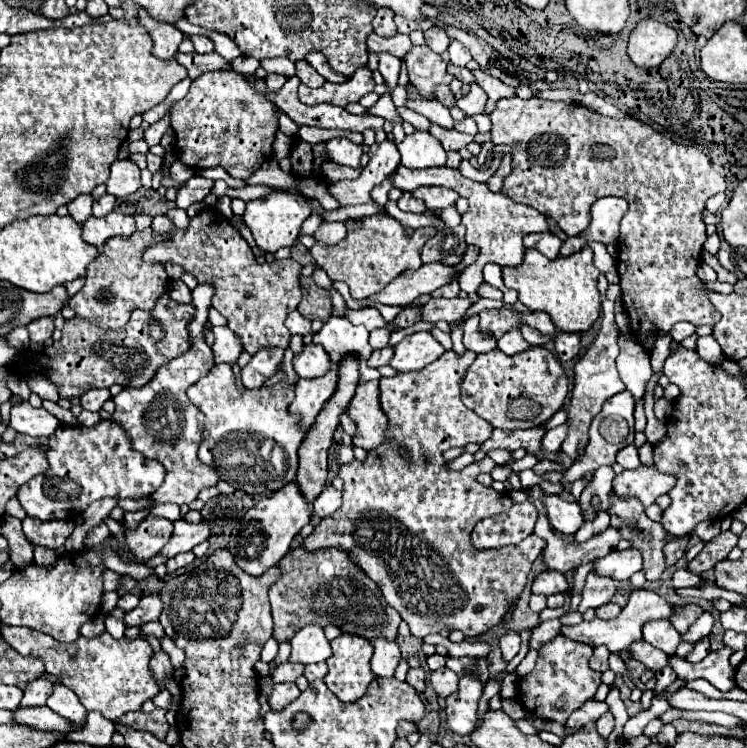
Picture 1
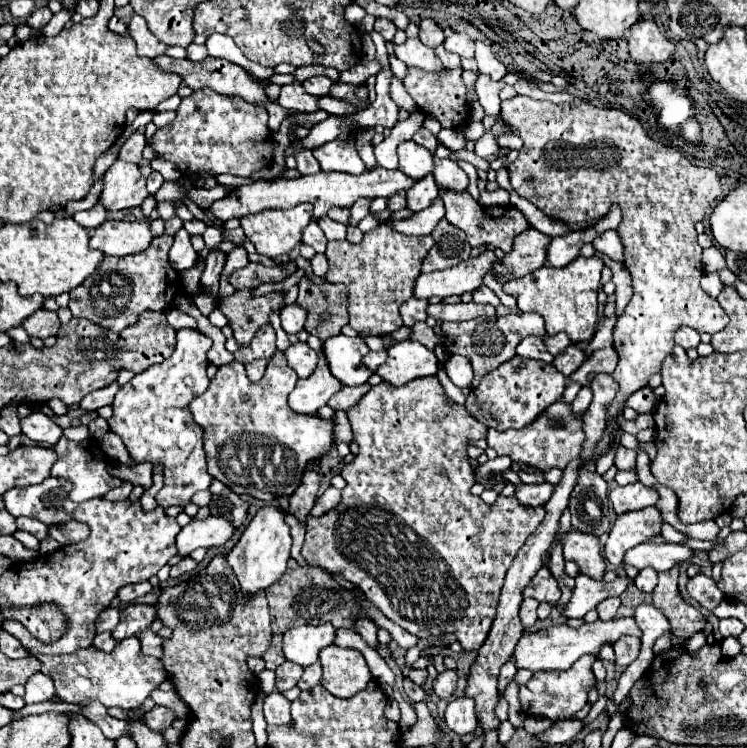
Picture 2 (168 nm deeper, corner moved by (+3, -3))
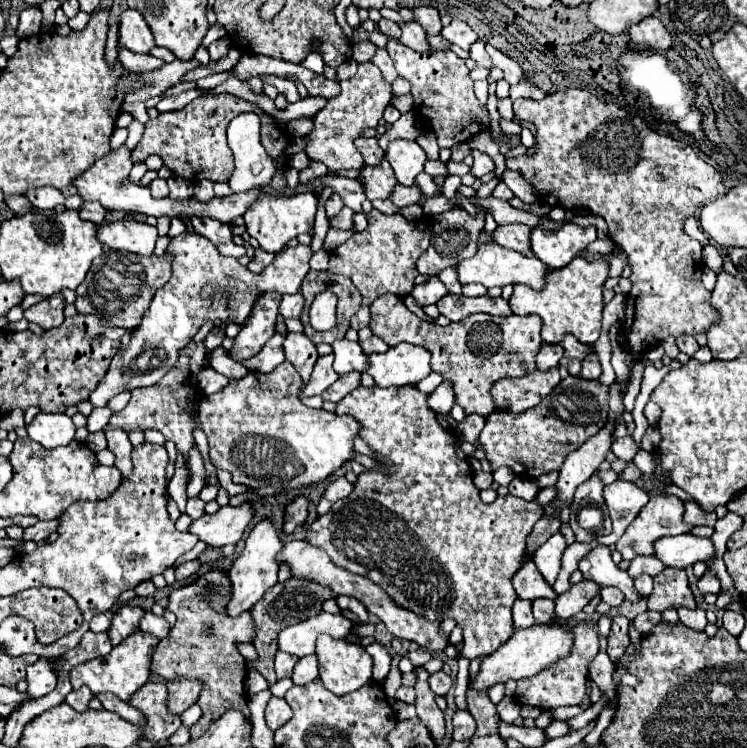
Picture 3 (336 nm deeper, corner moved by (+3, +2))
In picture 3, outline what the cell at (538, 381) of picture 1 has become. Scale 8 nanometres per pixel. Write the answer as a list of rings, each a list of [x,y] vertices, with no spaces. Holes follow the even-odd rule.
[[[534,369],[524,377],[502,377],[498,379],[490,393],[498,411],[524,413],[530,407],[536,407],[556,385],[560,383],[558,369],[540,371]]]

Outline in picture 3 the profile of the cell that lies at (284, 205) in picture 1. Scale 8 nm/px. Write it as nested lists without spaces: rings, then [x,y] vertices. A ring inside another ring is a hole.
[[[302,193],[302,195],[294,195],[292,199],[260,199],[254,207],[246,211],[244,221],[246,221],[246,231],[250,233],[250,237],[256,239],[264,251],[278,253],[296,235],[312,231],[314,213],[316,213],[316,195]]]

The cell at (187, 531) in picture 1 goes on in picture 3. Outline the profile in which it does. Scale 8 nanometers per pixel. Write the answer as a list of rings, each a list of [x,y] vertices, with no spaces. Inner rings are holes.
[[[248,503],[240,507],[226,505],[220,507],[214,515],[202,515],[200,519],[192,521],[188,531],[210,547],[224,547],[228,543],[234,545],[240,541],[244,529],[248,527],[252,513],[252,505]]]

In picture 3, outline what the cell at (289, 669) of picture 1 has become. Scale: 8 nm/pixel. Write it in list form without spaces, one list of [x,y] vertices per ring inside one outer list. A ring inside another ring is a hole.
[[[278,651],[278,653],[276,653],[276,677],[278,677],[278,679],[290,677],[296,663],[298,663],[298,657]]]

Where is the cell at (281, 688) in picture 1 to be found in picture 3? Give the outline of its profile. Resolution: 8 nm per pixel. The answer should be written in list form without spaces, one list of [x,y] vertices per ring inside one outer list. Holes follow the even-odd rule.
[[[272,697],[268,701],[268,705],[266,705],[266,723],[268,723],[268,727],[272,731],[282,727],[290,717],[292,717],[292,709],[290,709],[290,705],[284,699]]]

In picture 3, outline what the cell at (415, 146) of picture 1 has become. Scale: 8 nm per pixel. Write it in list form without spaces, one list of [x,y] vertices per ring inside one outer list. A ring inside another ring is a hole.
[[[396,139],[396,141],[390,141],[390,145],[386,149],[386,159],[390,161],[390,165],[394,169],[398,183],[412,185],[416,175],[424,171],[426,153],[416,141]]]

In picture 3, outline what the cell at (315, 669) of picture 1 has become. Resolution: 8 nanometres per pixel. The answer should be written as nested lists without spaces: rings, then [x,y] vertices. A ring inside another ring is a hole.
[[[316,655],[302,657],[294,667],[294,675],[292,675],[294,685],[308,685],[314,679],[318,679],[318,659],[316,659]]]

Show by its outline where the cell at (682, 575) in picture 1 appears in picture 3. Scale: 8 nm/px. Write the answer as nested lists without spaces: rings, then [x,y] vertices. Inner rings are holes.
[[[706,571],[700,579],[698,579],[698,589],[700,589],[700,593],[714,593],[714,595],[718,595],[720,593],[720,581],[718,581],[718,577],[712,573],[712,571]]]

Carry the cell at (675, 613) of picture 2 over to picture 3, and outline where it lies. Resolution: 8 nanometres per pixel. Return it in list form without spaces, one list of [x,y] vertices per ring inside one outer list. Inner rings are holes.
[[[664,569],[658,577],[654,577],[654,591],[648,597],[650,611],[666,611],[666,609],[696,609],[694,595],[688,587],[686,571]]]

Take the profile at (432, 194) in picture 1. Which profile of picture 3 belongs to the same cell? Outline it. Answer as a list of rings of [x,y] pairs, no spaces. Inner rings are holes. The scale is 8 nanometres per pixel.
[[[396,185],[396,189],[392,191],[390,199],[392,199],[392,203],[394,203],[396,207],[406,207],[406,205],[420,203],[422,191],[420,191],[418,185],[410,185],[410,187],[406,187],[406,185]]]

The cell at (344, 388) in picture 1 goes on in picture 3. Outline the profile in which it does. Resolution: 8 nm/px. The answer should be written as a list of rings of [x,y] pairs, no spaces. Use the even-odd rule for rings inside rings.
[[[298,495],[288,507],[284,517],[284,533],[292,533],[296,525],[304,523],[308,517],[308,499],[304,495]]]

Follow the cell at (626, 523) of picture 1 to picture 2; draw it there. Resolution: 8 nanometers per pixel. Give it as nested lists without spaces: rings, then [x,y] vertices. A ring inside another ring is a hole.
[[[644,568],[644,570],[638,572],[634,584],[636,584],[636,588],[642,590],[642,592],[652,592],[654,586],[656,586],[656,580],[658,580],[656,570],[654,570],[654,568]]]

